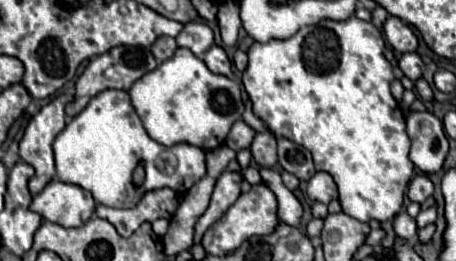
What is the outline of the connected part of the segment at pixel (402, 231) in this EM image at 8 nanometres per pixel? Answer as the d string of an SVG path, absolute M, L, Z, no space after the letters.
M398 212L396 218L394 218L394 232L396 232L398 236L414 242L418 228L416 228L416 222L414 222L406 212Z

